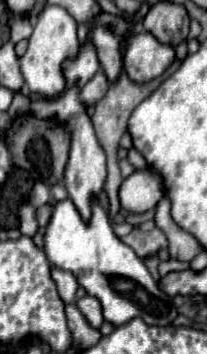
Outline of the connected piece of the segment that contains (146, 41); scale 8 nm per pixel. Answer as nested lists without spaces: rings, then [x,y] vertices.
[[[127,32],[123,66],[129,80],[137,84],[149,82],[161,76],[171,66],[173,60],[175,60],[175,50],[155,40],[151,32],[141,32],[141,34]]]

